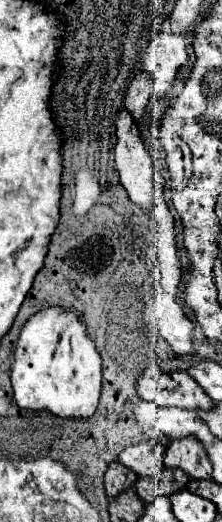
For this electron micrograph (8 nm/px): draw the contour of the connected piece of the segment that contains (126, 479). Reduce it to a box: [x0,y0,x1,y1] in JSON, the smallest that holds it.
[104,462,138,498]

